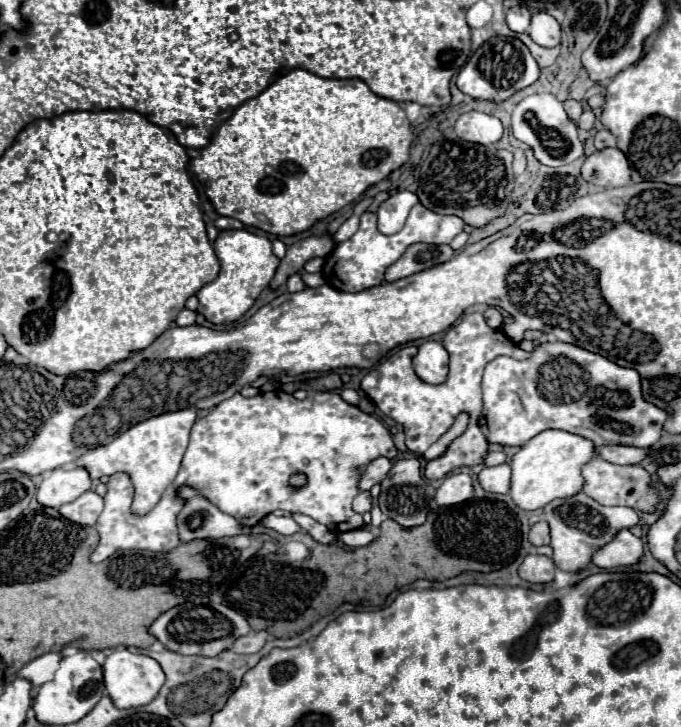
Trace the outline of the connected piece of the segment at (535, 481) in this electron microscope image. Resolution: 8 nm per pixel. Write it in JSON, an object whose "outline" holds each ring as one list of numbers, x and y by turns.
{"outline":[[543,430,523,444,509,460,511,498,523,510,537,510,555,498,569,498,583,488,581,466,593,458,593,442,565,430]]}

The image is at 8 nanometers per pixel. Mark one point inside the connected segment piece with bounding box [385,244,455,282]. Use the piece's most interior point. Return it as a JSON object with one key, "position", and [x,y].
{"position":[418,257]}

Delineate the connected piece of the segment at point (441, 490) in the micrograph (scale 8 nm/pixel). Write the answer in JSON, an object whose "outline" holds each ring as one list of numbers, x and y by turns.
{"outline":[[449,474,447,478,443,478,441,486,435,490,435,502,439,506,453,506,453,504,461,504,465,500,473,498,473,484,471,484,471,476,469,474]]}

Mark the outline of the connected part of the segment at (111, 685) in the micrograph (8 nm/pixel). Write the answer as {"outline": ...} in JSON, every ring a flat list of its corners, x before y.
{"outline":[[129,648,111,650,103,664,103,670,105,670,105,688,117,708,145,706,159,694,159,688,165,684,165,674,161,670,161,664,149,656,129,652]]}

